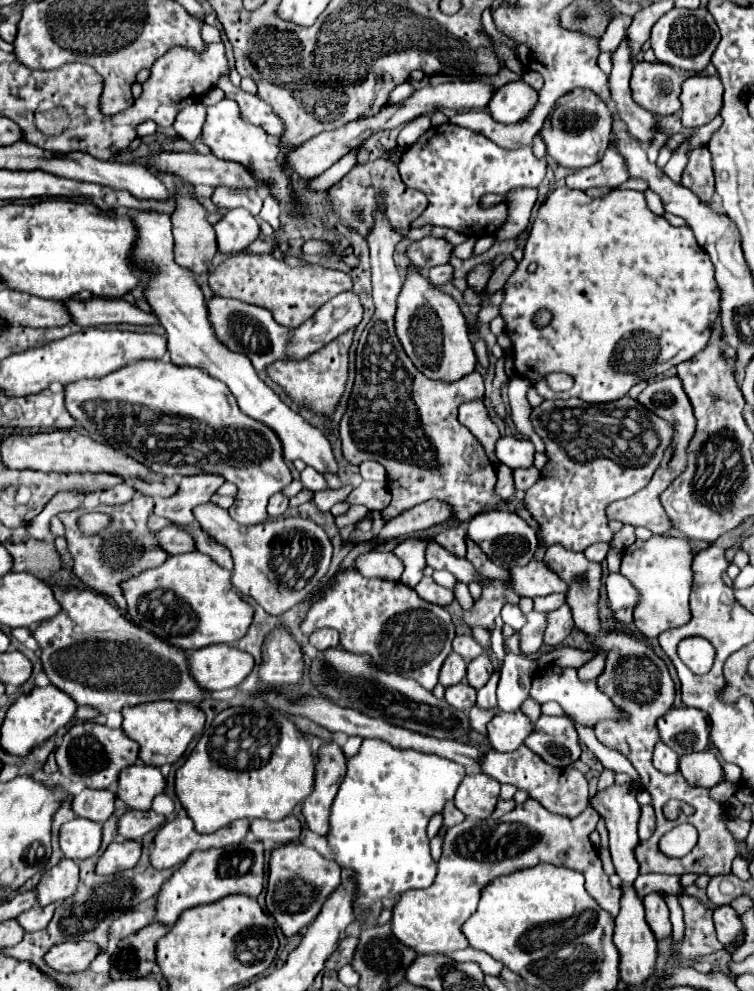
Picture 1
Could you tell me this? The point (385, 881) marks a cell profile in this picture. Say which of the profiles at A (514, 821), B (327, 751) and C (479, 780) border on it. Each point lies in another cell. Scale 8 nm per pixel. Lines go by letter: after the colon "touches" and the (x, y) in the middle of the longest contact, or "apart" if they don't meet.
A: touches (421, 887)
B: touches (334, 797)
C: touches (458, 787)

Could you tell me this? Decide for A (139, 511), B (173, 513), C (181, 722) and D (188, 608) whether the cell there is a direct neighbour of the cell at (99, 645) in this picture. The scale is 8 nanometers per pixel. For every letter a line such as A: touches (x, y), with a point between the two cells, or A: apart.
A: touches (108, 598)
B: apart
C: touches (154, 701)
D: touches (153, 634)

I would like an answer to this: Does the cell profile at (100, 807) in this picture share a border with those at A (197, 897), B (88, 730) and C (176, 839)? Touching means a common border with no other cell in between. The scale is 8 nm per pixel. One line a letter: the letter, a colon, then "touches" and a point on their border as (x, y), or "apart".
A: apart
B: touches (101, 789)
C: apart

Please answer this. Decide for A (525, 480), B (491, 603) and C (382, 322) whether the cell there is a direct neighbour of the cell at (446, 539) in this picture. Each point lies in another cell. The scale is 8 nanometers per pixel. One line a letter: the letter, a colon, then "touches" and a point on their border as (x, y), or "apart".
A: apart
B: touches (466, 547)
C: touches (448, 528)

